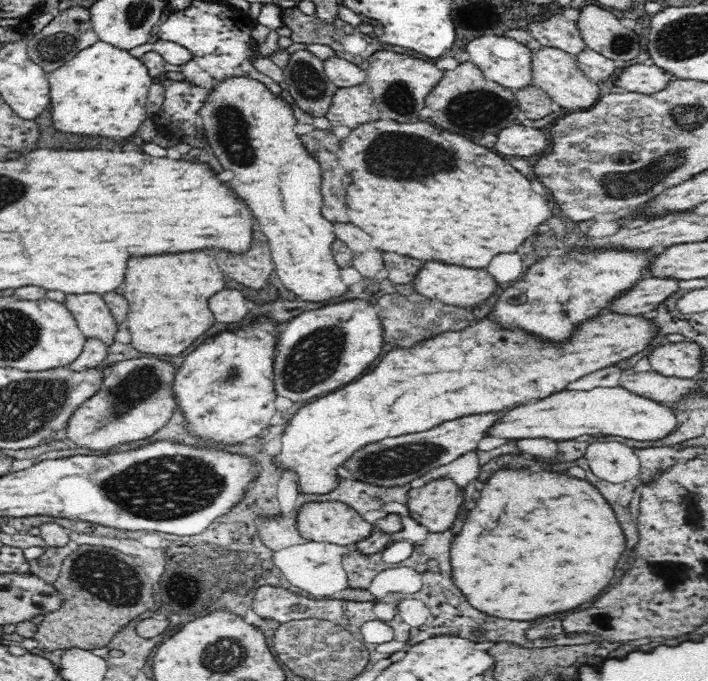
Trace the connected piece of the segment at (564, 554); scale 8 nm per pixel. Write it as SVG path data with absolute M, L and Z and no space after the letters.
M506 468L488 478L480 490L476 508L468 514L460 534L452 542L452 579L470 604L482 612L510 620L536 620L596 598L614 578L624 544L626 538L612 506L590 482L564 472Z

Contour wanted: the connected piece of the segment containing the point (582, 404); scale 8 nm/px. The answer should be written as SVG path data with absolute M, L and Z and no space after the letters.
M592 388L592 390L562 390L536 404L522 404L504 412L498 422L490 428L494 438L550 438L550 440L572 440L582 434L614 434L634 440L660 440L677 428L674 410L662 404L636 396L624 388Z

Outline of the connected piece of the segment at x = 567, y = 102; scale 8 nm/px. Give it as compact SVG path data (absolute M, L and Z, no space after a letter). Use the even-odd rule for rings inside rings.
M541 47L537 52L531 53L531 59L531 84L546 92L562 108L568 108L570 112L586 110L600 98L598 85L580 70L577 57L573 54L554 47Z

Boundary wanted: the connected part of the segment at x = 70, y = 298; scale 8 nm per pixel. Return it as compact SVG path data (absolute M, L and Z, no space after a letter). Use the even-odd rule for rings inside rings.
M68 294L65 307L73 314L86 340L95 338L108 348L114 342L118 324L100 294Z

